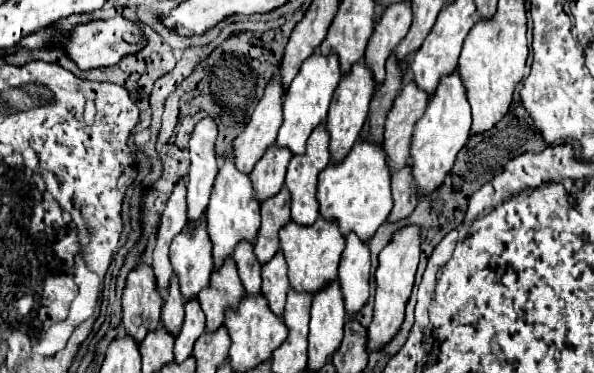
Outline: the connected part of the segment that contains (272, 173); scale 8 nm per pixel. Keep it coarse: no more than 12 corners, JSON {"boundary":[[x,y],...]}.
{"boundary":[[272,144],[250,172],[262,202],[284,186],[290,150]]}

